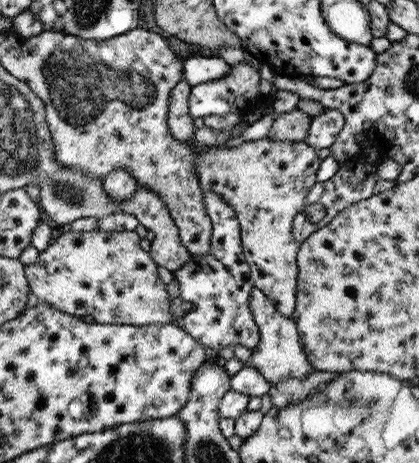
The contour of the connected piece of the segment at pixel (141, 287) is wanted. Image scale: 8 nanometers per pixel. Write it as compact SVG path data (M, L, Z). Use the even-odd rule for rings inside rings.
M65 230L38 253L33 264L24 267L30 292L39 301L50 304L53 308L70 314L69 316L87 316L98 324L127 324L137 327L149 324L179 324L179 320L174 321L169 311L170 296L159 279L157 265L148 253L141 249L139 240L134 231Z

